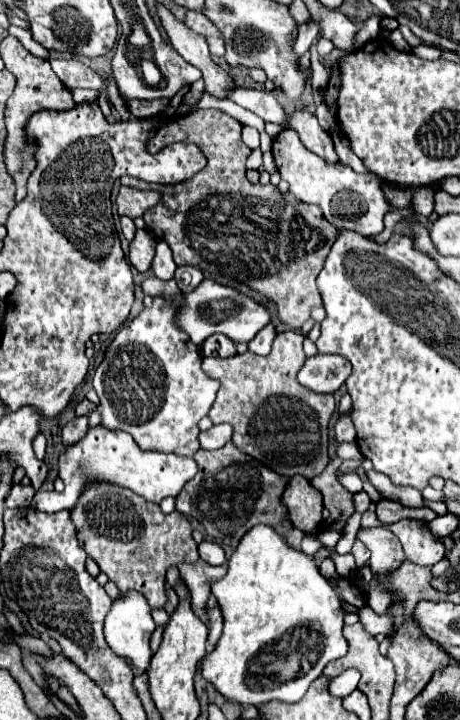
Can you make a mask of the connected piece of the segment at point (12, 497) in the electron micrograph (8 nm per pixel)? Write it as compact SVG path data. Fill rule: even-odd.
M12 485L10 493L6 495L6 507L12 509L22 509L24 505L30 505L34 497L34 489L32 487L22 487L22 485Z

